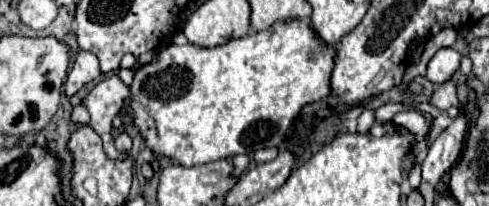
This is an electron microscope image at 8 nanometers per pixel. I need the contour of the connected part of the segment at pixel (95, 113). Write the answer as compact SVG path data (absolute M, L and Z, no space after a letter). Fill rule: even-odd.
M117 74L107 76L99 82L91 94L83 100L91 114L89 126L101 136L103 148L111 160L125 160L127 152L115 148L115 134L113 134L113 118L119 114L125 98L129 98L129 88L119 80Z

